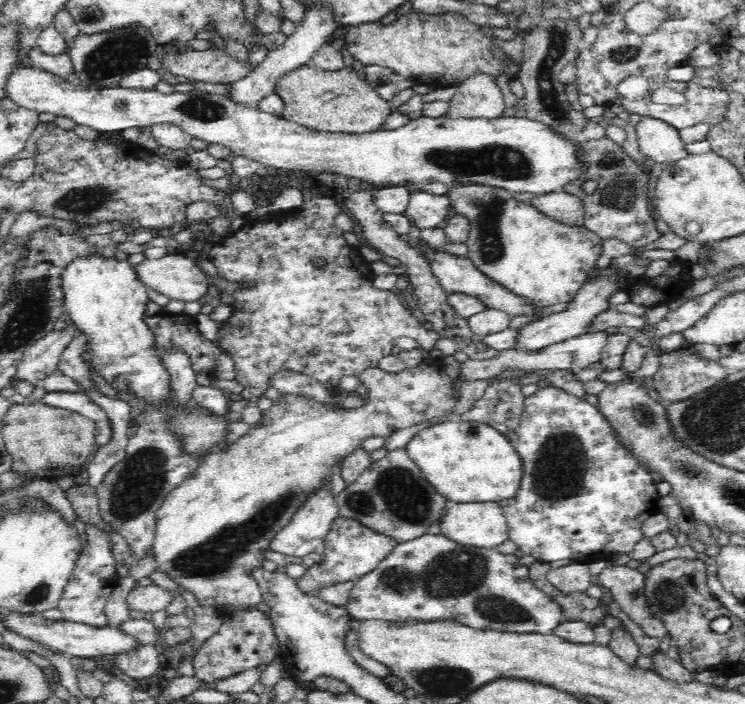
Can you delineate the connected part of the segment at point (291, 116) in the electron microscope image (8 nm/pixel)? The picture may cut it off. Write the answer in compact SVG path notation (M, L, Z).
M307 64L286 74L278 82L276 92L284 101L282 116L286 120L318 132L358 135L376 132L384 129L386 120L396 110L363 79L357 65L331 71Z

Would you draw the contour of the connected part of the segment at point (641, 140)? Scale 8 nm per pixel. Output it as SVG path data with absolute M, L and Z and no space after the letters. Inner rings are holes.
M640 115L634 126L639 150L647 158L666 164L687 155L687 144L673 124L655 116Z

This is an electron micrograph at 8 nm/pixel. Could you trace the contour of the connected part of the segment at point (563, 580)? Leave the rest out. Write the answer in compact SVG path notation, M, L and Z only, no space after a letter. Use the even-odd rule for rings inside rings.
M571 563L558 568L548 567L547 580L564 592L585 592L590 582L588 564Z

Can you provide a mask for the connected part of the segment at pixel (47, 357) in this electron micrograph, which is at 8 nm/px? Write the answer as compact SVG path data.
M74 328L64 332L54 330L31 344L23 354L16 375L32 384L40 382L49 372L57 369L63 346L77 335L78 331Z

